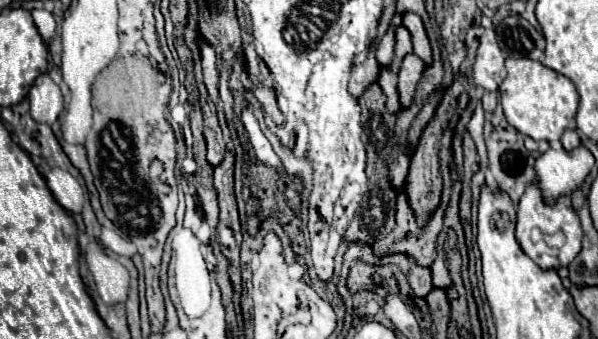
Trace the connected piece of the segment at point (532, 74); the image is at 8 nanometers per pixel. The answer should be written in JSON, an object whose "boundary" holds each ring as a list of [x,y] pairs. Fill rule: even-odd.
{"boundary":[[[508,58],[506,70],[508,76],[500,84],[498,92],[508,124],[512,124],[520,134],[534,138],[536,142],[560,140],[564,130],[568,128],[568,122],[574,120],[578,112],[580,98],[574,84],[566,76],[530,58]]]}

